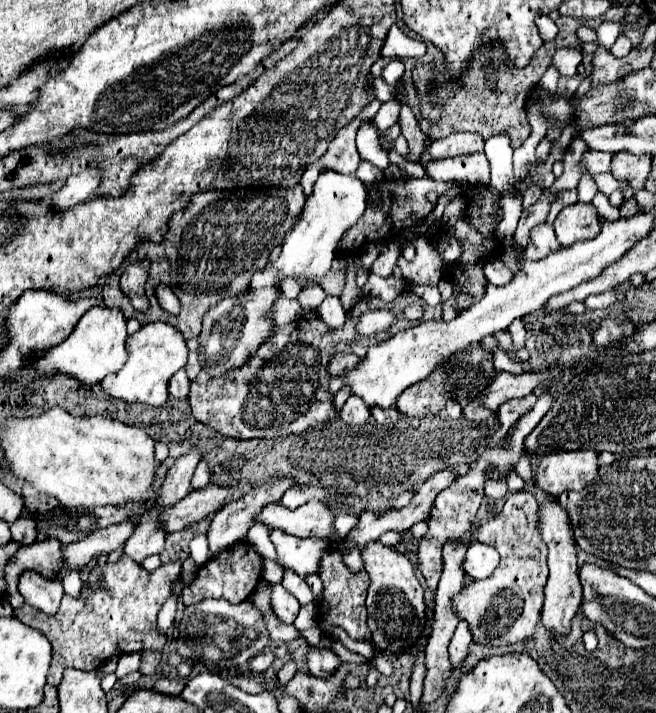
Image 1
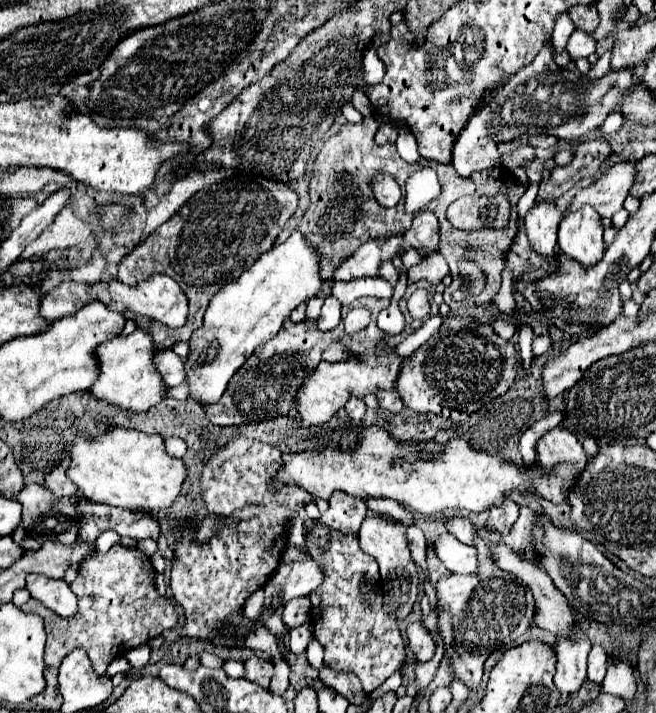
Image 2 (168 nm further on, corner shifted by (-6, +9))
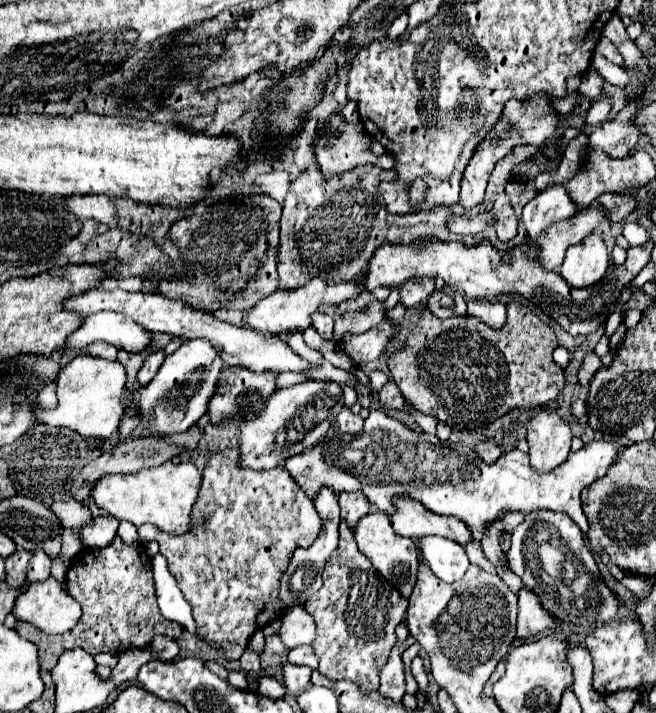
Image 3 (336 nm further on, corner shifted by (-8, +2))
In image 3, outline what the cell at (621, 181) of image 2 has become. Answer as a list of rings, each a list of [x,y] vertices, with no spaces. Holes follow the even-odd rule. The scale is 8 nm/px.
[[[598,204],[598,206],[580,208],[572,218],[552,226],[552,230],[544,234],[544,238],[536,240],[536,244],[540,246],[540,264],[546,270],[558,270],[564,260],[566,248],[582,242],[606,218],[608,218],[606,208]]]

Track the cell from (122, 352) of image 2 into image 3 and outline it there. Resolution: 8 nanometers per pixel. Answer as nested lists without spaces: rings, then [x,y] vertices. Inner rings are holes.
[[[80,354],[68,362],[58,378],[58,406],[54,410],[36,412],[36,420],[48,426],[66,426],[82,436],[108,438],[118,430],[128,412],[130,392],[126,388],[126,370],[118,360]]]

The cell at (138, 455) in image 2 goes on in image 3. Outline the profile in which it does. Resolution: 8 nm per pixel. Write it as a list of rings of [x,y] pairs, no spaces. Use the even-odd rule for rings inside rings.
[[[164,462],[160,466],[142,468],[136,474],[106,474],[92,488],[94,504],[108,516],[128,520],[136,526],[154,524],[164,532],[182,534],[190,530],[190,510],[198,498],[202,474],[192,462]]]

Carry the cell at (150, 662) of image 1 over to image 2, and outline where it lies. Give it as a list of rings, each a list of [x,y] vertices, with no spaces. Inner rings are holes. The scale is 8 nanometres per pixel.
[[[114,657],[114,659],[110,661],[108,669],[106,669],[106,675],[112,677],[112,675],[116,675],[116,673],[124,673],[124,671],[128,671],[128,669],[130,669],[130,663],[126,661],[126,657]]]

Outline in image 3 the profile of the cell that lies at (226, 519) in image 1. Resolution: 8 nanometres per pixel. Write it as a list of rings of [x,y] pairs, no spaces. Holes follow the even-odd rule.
[[[380,410],[370,412],[366,426],[370,426],[370,432],[358,436],[330,432],[324,438],[326,442],[290,456],[284,468],[308,498],[316,498],[324,486],[336,494],[362,492],[376,512],[392,516],[396,512],[396,498],[410,496],[434,514],[464,520],[472,530],[472,540],[465,547],[469,561],[492,574],[496,573],[495,566],[485,558],[481,547],[482,532],[492,520],[504,512],[528,514],[532,510],[552,510],[568,514],[586,534],[588,520],[582,512],[580,492],[606,474],[620,448],[614,442],[590,442],[580,452],[572,452],[568,462],[550,472],[540,472],[530,464],[528,454],[520,450],[502,454],[494,464],[488,464],[470,446],[450,440],[442,442],[424,432],[416,434]]]

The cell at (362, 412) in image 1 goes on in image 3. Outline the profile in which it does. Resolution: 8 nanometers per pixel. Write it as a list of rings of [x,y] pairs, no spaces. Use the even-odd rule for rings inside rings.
[[[342,408],[342,412],[338,414],[338,418],[336,418],[336,426],[342,430],[342,432],[346,432],[346,434],[360,434],[362,432],[362,426],[364,426],[364,420],[358,416],[358,414],[354,414],[350,408]]]

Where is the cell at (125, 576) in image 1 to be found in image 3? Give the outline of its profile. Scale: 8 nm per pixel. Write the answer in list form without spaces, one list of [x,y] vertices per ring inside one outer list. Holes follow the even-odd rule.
[[[118,536],[106,548],[88,548],[78,552],[66,574],[66,588],[68,594],[82,604],[82,618],[70,632],[48,636],[38,632],[38,628],[26,620],[16,622],[16,632],[38,646],[42,670],[52,670],[60,654],[66,650],[84,648],[90,654],[122,654],[130,648],[148,646],[158,634],[166,634],[174,640],[182,634],[182,626],[178,622],[166,620],[160,614],[152,580],[152,562],[146,550],[140,546],[126,546]]]

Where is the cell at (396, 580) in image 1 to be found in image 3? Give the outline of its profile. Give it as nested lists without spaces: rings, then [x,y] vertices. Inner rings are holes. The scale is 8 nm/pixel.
[[[370,512],[366,514],[354,530],[356,542],[360,546],[360,550],[372,560],[372,564],[376,566],[376,570],[392,584],[396,586],[396,590],[400,590],[400,594],[404,598],[410,598],[416,578],[418,578],[418,554],[416,554],[416,544],[412,538],[404,538],[400,534],[394,532],[390,518],[384,518],[384,514],[376,514]]]

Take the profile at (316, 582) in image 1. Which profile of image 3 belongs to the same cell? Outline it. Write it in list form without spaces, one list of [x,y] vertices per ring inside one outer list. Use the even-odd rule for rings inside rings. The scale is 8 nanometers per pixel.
[[[298,646],[294,650],[288,652],[288,662],[290,664],[298,664],[298,666],[310,666],[310,668],[318,668],[316,662],[316,654],[312,650],[312,646]]]

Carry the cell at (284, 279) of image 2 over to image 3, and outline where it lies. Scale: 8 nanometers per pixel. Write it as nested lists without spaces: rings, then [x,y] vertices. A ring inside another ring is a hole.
[[[206,338],[186,340],[172,356],[166,356],[156,378],[140,390],[140,396],[136,398],[132,394],[132,402],[138,404],[144,420],[150,422],[150,434],[172,436],[196,426],[198,420],[208,412],[208,402],[216,394],[222,370],[224,360],[218,348]]]

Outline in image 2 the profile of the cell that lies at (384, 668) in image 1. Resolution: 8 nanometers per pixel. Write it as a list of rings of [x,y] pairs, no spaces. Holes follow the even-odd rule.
[[[330,531],[328,549],[312,549],[312,553],[326,573],[324,583],[310,593],[314,639],[324,647],[324,663],[334,671],[354,673],[364,691],[372,693],[406,657],[398,623],[382,609],[384,599],[378,563],[360,549],[358,535],[354,531]],[[368,587],[376,587],[376,603],[368,597]]]

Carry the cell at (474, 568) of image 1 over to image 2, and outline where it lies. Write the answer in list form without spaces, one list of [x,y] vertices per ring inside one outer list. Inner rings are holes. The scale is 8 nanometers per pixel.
[[[442,533],[440,537],[434,539],[434,551],[436,551],[436,557],[444,563],[444,567],[450,573],[470,575],[478,567],[474,547],[468,547],[468,545],[460,543],[450,533]]]

